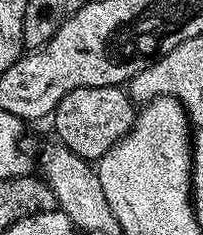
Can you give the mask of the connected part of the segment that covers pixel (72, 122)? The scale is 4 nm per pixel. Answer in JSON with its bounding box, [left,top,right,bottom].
[52,83,136,162]

